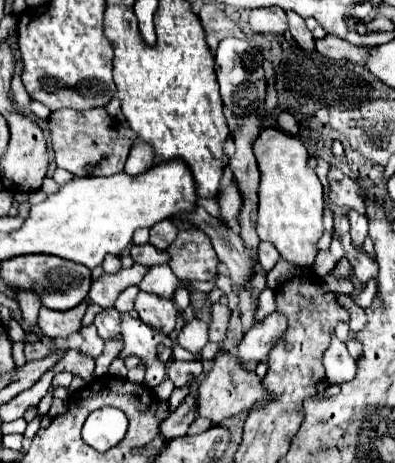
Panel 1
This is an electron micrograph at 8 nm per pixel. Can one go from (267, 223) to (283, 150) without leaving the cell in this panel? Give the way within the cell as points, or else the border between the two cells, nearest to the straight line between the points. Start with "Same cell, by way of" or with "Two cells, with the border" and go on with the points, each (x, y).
Same cell, by way of (279, 184)

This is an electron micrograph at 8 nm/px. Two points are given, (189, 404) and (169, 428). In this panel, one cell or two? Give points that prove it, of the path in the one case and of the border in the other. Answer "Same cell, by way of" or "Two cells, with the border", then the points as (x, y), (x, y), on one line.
Same cell, by way of (178, 417)

